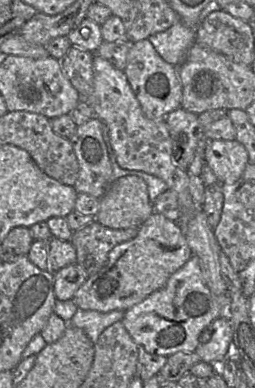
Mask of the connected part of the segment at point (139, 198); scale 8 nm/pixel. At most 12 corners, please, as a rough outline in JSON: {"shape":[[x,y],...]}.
{"shape":[[139,176],[118,178],[100,199],[96,221],[138,228],[155,212]]}

